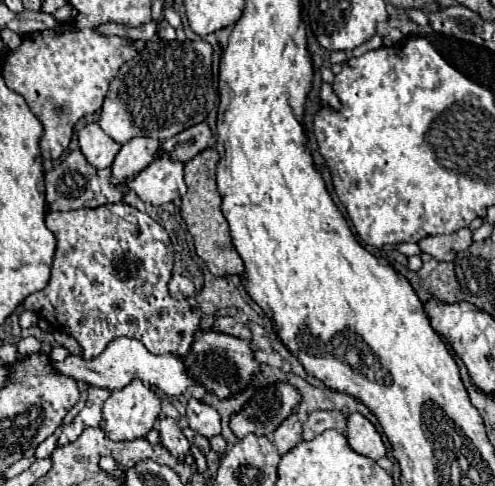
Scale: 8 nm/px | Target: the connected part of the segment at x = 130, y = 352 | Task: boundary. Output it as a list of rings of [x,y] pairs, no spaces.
[[[116,338],[98,358],[94,360],[84,360],[78,356],[68,356],[64,362],[52,362],[52,368],[72,376],[74,380],[98,386],[98,388],[106,388],[106,390],[120,390],[124,386],[128,386],[134,378],[142,380],[144,384],[148,384],[150,388],[158,388],[168,396],[180,396],[184,394],[190,386],[194,386],[196,382],[192,380],[192,376],[188,376],[188,370],[184,368],[184,358],[176,356],[176,354],[150,354],[144,344],[140,344],[134,338]]]

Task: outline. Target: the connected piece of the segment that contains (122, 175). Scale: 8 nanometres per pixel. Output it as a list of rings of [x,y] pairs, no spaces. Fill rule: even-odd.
[[[136,138],[122,144],[116,160],[110,166],[110,180],[112,184],[122,184],[142,172],[152,160],[156,150],[160,148],[158,140],[152,138]]]

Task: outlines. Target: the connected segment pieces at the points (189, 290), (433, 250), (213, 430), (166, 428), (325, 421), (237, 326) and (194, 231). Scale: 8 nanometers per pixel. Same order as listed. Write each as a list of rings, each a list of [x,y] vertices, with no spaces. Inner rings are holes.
[[[174,274],[172,280],[170,280],[170,296],[172,298],[190,298],[194,296],[196,290],[194,290],[194,284],[190,278],[186,276],[180,276],[180,274]]]
[[[468,228],[444,236],[426,236],[424,240],[418,242],[420,250],[434,256],[436,260],[454,260],[454,256],[464,248],[468,248],[470,244],[472,244],[472,232]]]
[[[192,398],[188,402],[186,418],[190,422],[190,428],[204,438],[212,438],[212,436],[220,434],[220,416],[218,416],[218,412],[212,406],[202,404],[196,398]]]
[[[162,416],[158,420],[156,428],[160,432],[160,444],[164,448],[168,448],[168,452],[172,452],[172,456],[180,456],[180,462],[182,462],[190,454],[190,442],[186,440],[186,436],[178,428],[178,424],[172,418]]]
[[[314,410],[308,420],[304,422],[304,440],[312,440],[314,436],[322,434],[328,428],[346,430],[346,414],[340,410]]]
[[[216,316],[216,322],[214,322],[212,330],[228,334],[228,336],[236,336],[240,340],[250,340],[252,338],[252,332],[248,330],[248,326],[236,322],[232,316]]]
[[[206,148],[204,152],[196,154],[192,160],[186,162],[184,174],[186,174],[188,192],[182,196],[180,214],[186,220],[188,232],[194,238],[196,254],[206,262],[206,266],[214,276],[244,274],[244,262],[238,256],[236,248],[232,246],[228,222],[220,212],[220,194],[216,190],[216,164],[218,164],[218,152],[214,148]]]

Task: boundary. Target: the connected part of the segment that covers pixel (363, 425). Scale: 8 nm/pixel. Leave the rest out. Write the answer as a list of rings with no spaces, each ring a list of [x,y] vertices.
[[[354,412],[352,416],[348,416],[346,436],[352,450],[356,450],[358,454],[368,456],[372,460],[386,456],[386,446],[382,442],[382,436],[374,428],[374,424],[368,418],[364,418],[360,412]]]

